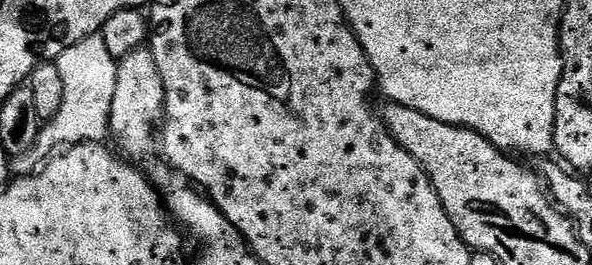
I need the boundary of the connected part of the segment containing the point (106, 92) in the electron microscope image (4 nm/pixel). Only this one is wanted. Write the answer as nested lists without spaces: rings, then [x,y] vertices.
[[[102,34],[77,41],[77,45],[61,53],[57,62],[61,81],[65,81],[65,97],[59,112],[44,122],[43,130],[39,132],[40,144],[52,143],[55,149],[66,149],[79,143],[104,142],[111,135],[111,110],[119,65],[105,46]]]

